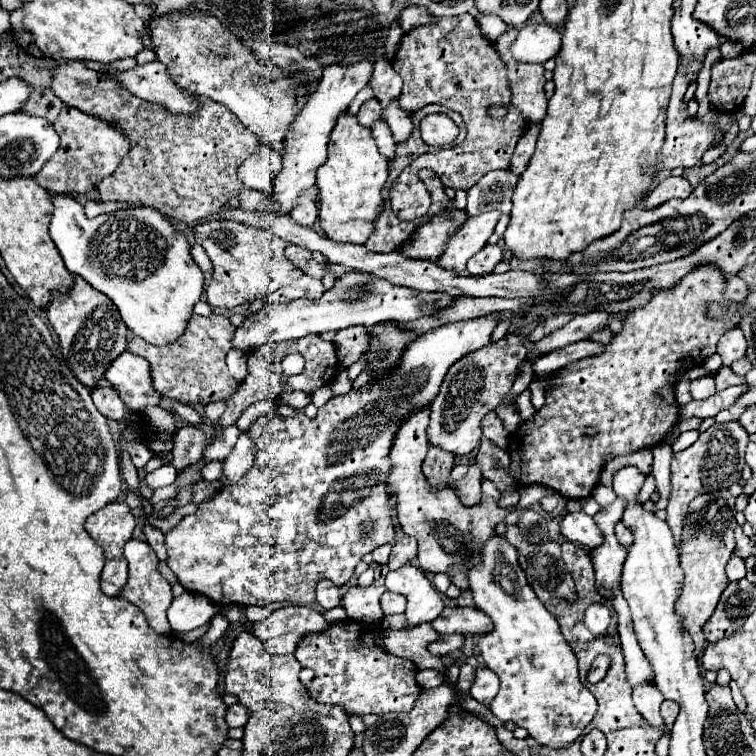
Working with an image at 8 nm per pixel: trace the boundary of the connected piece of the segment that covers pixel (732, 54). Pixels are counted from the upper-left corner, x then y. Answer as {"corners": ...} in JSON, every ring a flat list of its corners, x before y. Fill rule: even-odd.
{"corners":[[724,42,720,45,723,58,735,58,744,52,745,48,741,43]]}

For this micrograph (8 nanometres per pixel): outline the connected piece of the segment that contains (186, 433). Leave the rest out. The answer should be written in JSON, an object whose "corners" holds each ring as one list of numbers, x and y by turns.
{"corners":[[188,424,188,426,178,428,172,438,172,444,174,444,174,448,172,448,174,462,172,464,180,470,180,468,196,462,202,456,208,442,210,442,210,438,196,426]]}

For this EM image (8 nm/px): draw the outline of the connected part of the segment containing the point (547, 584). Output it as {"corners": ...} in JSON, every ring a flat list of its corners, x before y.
{"corners":[[516,524,506,526,506,540,512,546,518,548,518,552,520,552,520,566,526,572,528,584,534,588,536,596,542,602,546,602,550,598,562,598,562,600,568,600,568,602,576,600,576,586,574,586,574,580,572,580,566,564,560,558,560,544,558,542,550,542,550,546,534,546,534,544,530,544,530,542,526,542,522,538,520,528]]}

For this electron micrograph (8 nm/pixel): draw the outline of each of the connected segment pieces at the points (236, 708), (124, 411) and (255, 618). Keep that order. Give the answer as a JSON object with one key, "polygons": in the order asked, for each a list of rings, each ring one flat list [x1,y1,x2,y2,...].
{"polygons":[[[234,704,226,710,226,722,230,728,240,728,248,720,248,710,242,704]],[[96,388,96,390,92,390,92,400,94,400,98,412,106,418,124,420,130,414,128,406,122,402,122,398,116,394,114,388]],[[270,604,270,606,248,606,248,608,246,608,246,616,248,616,250,622,260,622,260,620,264,620,272,610,274,610,272,604]]]}

